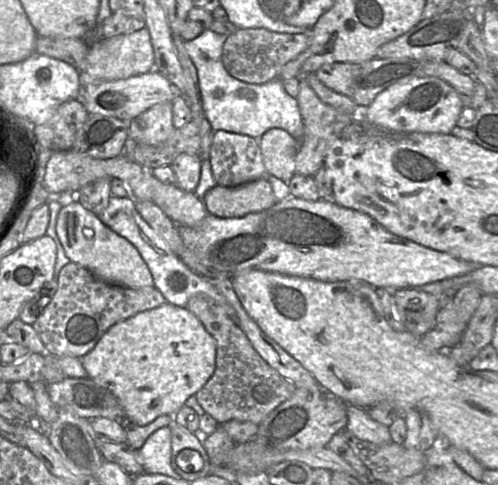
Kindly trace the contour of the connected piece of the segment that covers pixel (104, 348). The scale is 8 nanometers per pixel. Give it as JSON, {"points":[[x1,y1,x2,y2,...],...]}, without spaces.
{"points":[[165,302,114,324,95,347,81,357,81,362,88,378,118,399,125,413,125,422,147,425,161,415,175,414,210,379,216,366,216,341,186,307]]}

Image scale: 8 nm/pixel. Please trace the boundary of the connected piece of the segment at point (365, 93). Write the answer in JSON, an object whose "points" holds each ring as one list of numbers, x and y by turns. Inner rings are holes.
{"points":[[373,58,360,63,336,62,322,65,315,73,303,77,319,99,340,111,364,115,365,109,387,87,413,78,437,77,451,85,464,107,471,107,475,77,465,75,446,62,416,61,408,58]]}

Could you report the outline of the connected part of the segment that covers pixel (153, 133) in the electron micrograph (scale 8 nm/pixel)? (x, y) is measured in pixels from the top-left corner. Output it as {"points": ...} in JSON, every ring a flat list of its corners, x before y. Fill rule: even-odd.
{"points":[[172,102,156,104,129,121,129,137,138,144,159,145,174,130]]}

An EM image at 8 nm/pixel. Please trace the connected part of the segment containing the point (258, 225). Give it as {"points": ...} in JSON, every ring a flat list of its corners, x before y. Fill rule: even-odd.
{"points":[[289,197,286,200,282,200,282,201,278,201,276,202,272,207,261,211,261,212,257,212,257,213,251,213,248,214,246,216,243,217,236,217,236,218,220,218,220,217,216,217,214,215,208,214,203,221,196,225,196,226,183,226,183,225,177,225,178,226,178,231,179,234,181,236,181,239,183,241,184,244,184,249,182,251,182,254,179,256,179,258,183,261,183,263,195,274,203,277,204,279,223,279,223,278,230,278,232,279,233,277,235,277,236,275,244,272,244,271,248,271,248,270,262,270,262,271,267,271,267,272,272,272,272,273,278,273,278,274,282,274,282,275,287,275,287,276,295,276,295,277,303,277,303,278,310,278,310,279,314,279,314,280,319,280,319,281,323,281,323,282,336,282,336,281,361,281,361,282,366,282,368,284,370,284,372,287,374,288,385,288,385,289,402,289,402,288,408,288,408,287,416,287,416,286,420,286,422,284,427,284,427,283,431,283,431,282,435,282,438,280,443,280,446,278,452,278,452,277,456,277,456,276,461,276,461,275,465,275,471,271,473,271,477,266,482,266,482,265,477,265,473,262,469,262,469,261,465,261,465,260,461,260,458,258,455,258,453,256,451,256,450,254,446,253,446,252,441,252,426,246,423,246,417,242,414,242,412,240,406,239,404,237,398,236,396,234,393,234,391,232,389,232,386,228,384,228,381,224,379,224,375,219,373,219,370,215,352,209,352,208,347,208,347,207,343,207,337,203,335,203,334,201,332,201,332,199,330,200,316,200,316,201,311,201,311,200,305,200,305,199,299,199,299,198,295,198,295,197]]}

